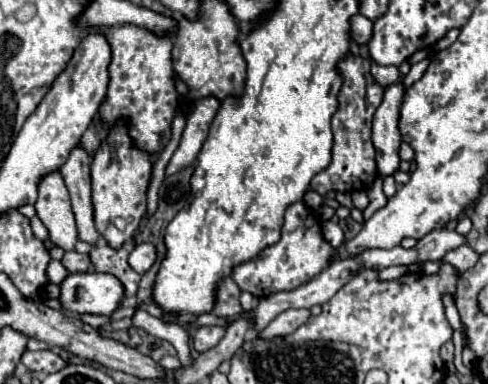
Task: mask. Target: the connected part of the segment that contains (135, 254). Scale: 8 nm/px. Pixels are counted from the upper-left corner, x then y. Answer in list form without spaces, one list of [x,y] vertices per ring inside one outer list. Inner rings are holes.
[[[139,244],[129,254],[129,266],[139,274],[147,272],[153,266],[153,262],[155,262],[155,246],[153,244]]]

